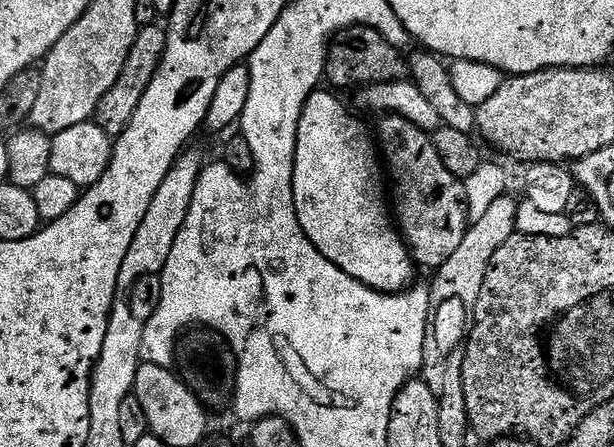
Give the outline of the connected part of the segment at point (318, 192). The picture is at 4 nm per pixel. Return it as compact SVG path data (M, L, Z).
M325 88L314 90L300 120L293 169L293 203L297 219L307 240L311 240L331 264L347 272L347 276L384 294L400 294L414 285L415 263L387 205L387 178L383 173L378 143L371 137L371 130L369 134L368 128L328 92L333 93Z

